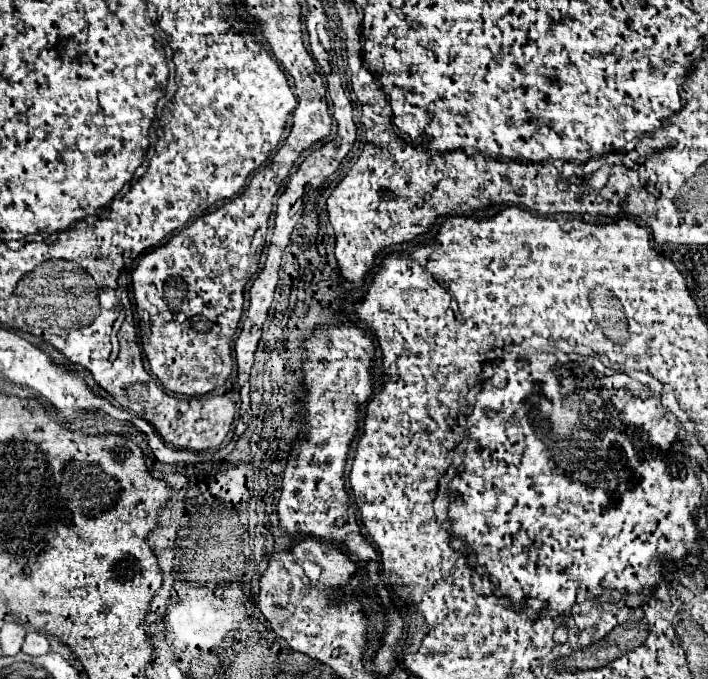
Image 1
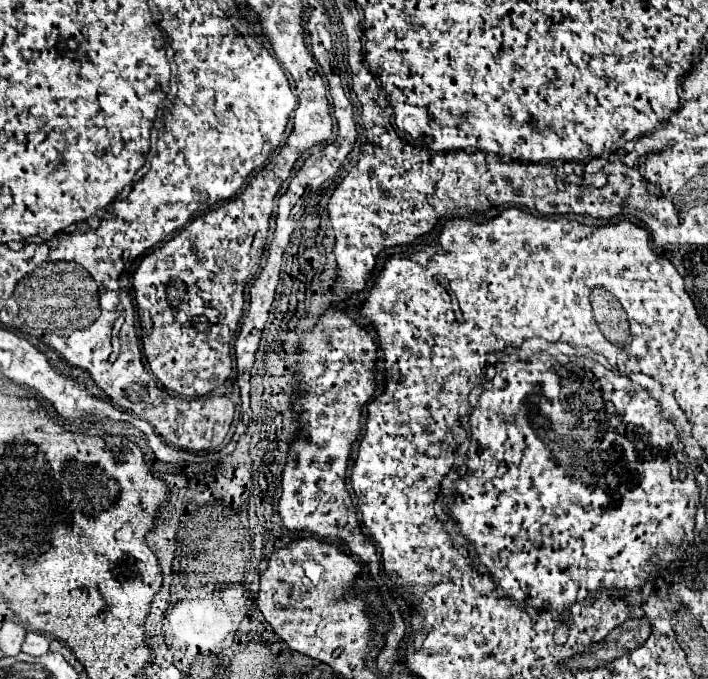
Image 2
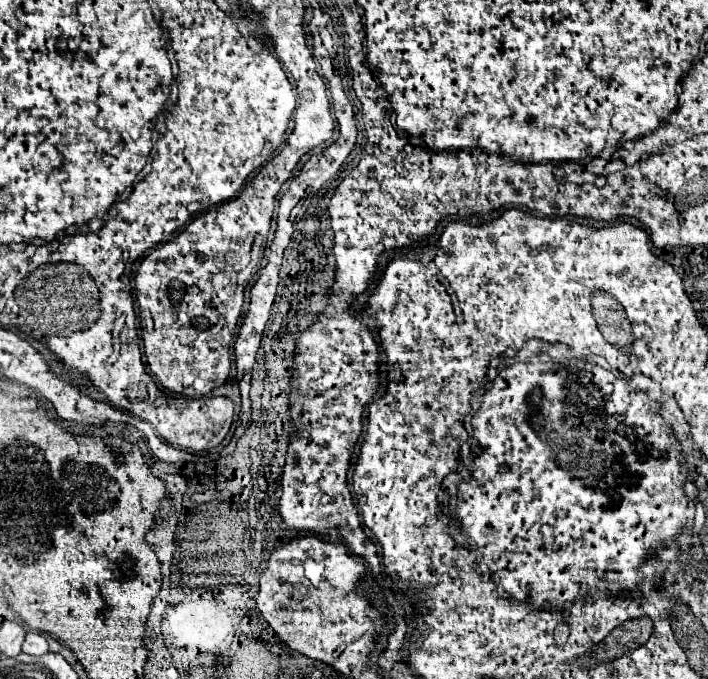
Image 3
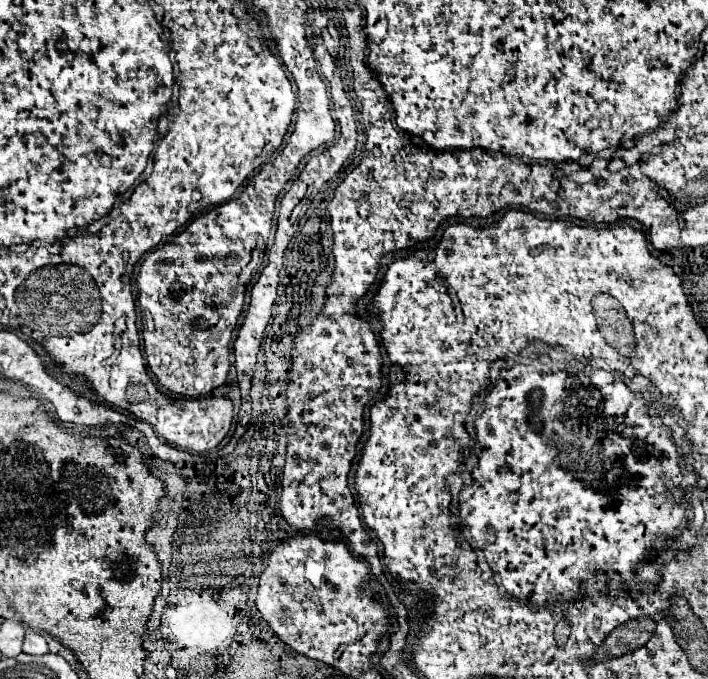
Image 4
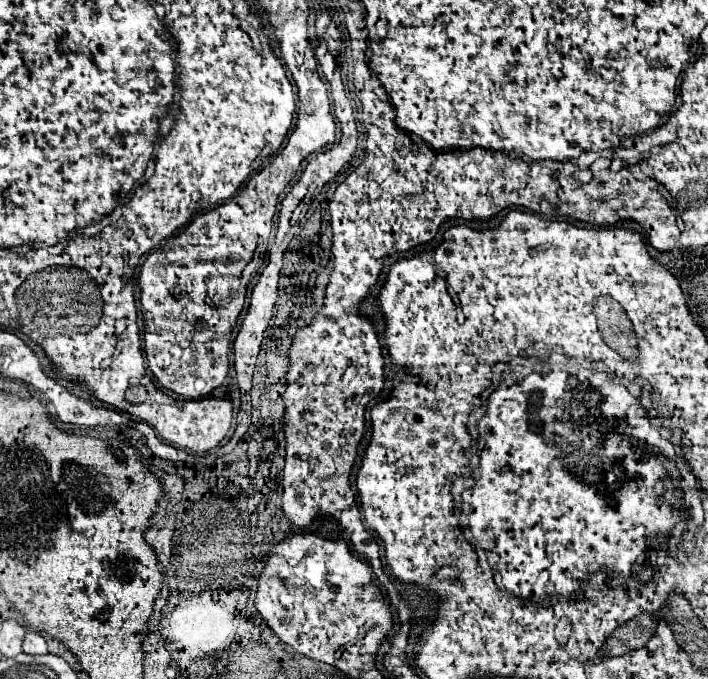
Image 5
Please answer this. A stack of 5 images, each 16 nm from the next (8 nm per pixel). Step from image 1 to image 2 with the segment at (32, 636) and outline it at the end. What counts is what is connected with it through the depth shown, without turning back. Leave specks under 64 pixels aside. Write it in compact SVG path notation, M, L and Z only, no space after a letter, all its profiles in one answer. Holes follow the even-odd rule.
M28 632L26 640L22 644L22 652L30 654L30 656L42 656L48 652L48 640L44 634L40 632Z

